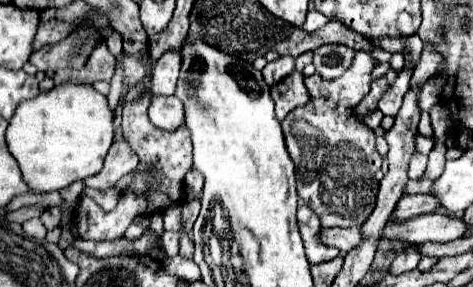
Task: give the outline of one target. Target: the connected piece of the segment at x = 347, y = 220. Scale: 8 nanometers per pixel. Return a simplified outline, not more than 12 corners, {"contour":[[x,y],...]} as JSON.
{"contour":[[358,51],[282,121],[298,195],[322,227],[360,227],[382,155],[352,117],[378,61]]}

